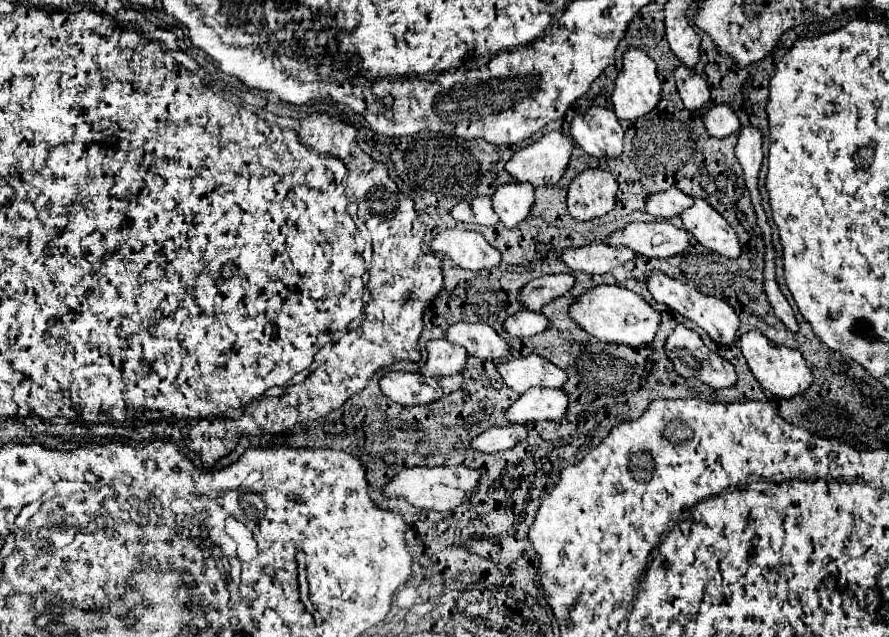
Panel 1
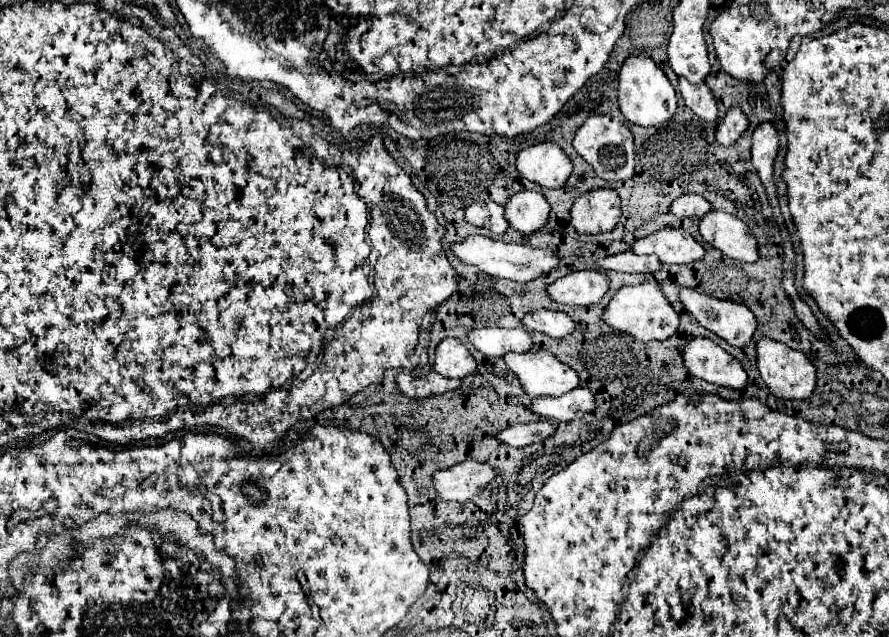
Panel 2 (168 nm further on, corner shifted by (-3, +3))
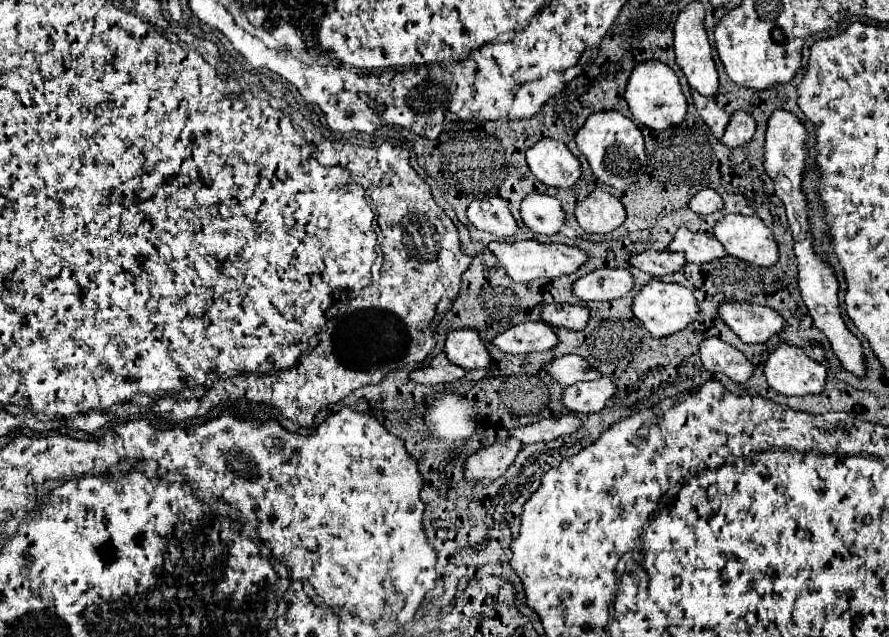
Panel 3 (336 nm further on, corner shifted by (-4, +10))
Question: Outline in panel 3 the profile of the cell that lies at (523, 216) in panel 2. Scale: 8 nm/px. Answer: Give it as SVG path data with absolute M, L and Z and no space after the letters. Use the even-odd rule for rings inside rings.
M529 194L521 202L521 220L523 224L537 234L557 234L563 226L565 214L561 202L549 194Z

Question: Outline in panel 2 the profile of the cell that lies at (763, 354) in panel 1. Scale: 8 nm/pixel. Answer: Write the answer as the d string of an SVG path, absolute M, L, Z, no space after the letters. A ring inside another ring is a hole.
M760 339L758 351L758 371L770 393L780 399L808 399L816 387L816 367L802 351L794 351L788 345L774 339Z

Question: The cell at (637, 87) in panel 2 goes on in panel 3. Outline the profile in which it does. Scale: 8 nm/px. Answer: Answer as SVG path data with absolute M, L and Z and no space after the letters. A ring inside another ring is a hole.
M657 60L639 62L633 68L629 82L627 82L627 90L625 90L625 100L629 104L633 118L637 122L641 122L643 126L649 126L653 130L665 130L665 128L681 124L683 116L687 112L687 100L681 92L681 86L679 86L675 72Z

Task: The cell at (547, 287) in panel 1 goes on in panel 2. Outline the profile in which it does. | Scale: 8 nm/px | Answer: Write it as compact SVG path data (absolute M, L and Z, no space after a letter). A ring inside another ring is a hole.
M576 271L558 279L548 287L550 297L556 303L590 307L596 305L610 289L610 279L602 271Z

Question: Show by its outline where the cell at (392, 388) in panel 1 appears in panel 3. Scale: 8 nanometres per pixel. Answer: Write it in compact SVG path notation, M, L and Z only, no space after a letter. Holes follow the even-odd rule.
M441 352L437 354L429 366L425 368L419 368L419 370L413 370L409 374L409 378L417 384L425 384L425 386L437 386L441 382L453 382L453 380L459 380L465 376L465 370L455 366L455 364L449 364L447 356Z

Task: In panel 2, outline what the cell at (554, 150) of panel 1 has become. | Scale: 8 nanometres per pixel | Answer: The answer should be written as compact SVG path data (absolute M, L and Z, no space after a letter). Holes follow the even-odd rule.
M552 141L526 147L518 153L516 167L524 179L548 189L558 189L572 173L570 157Z

